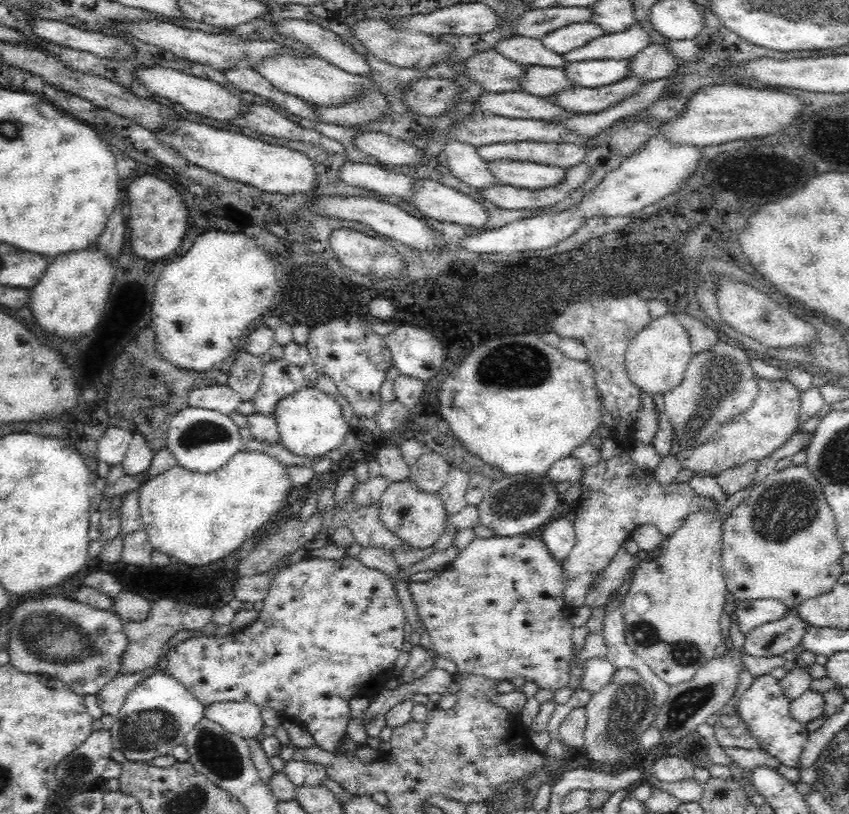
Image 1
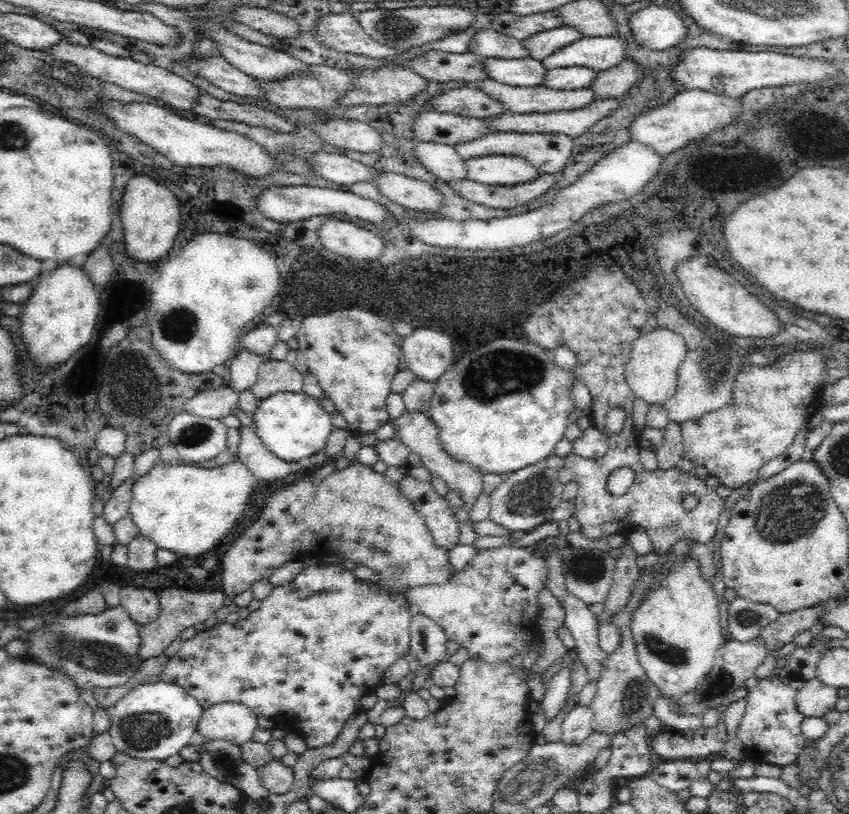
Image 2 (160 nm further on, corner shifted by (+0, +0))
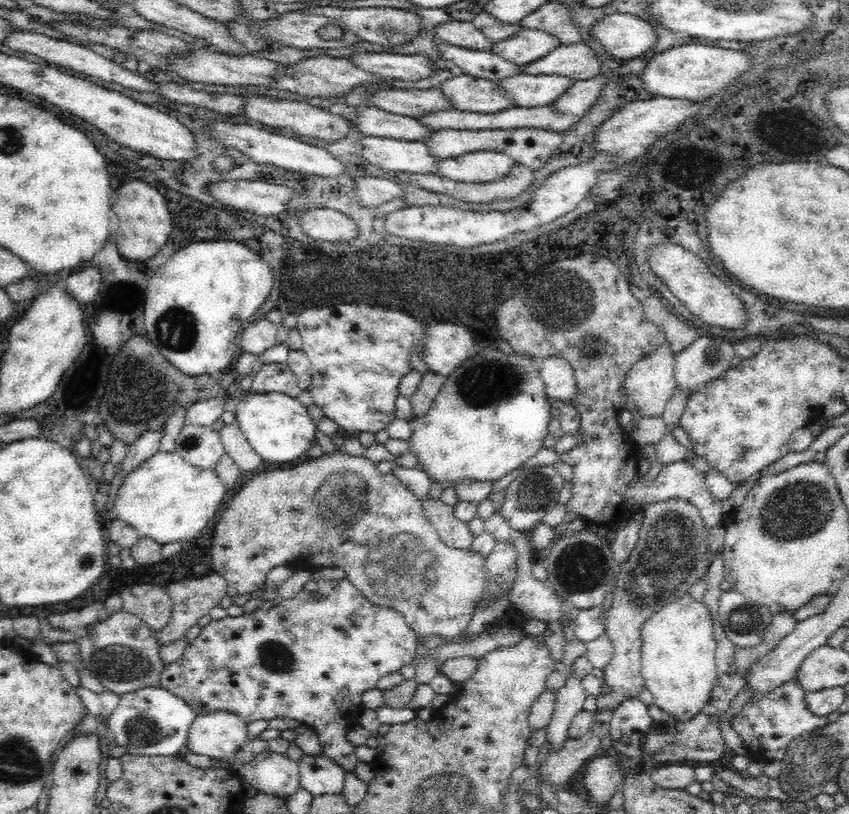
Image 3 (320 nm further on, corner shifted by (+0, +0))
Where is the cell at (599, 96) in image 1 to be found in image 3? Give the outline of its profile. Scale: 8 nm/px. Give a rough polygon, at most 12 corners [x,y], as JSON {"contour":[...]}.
{"contour":[[467,73],[436,88],[450,108],[492,114],[514,107],[494,81]]}

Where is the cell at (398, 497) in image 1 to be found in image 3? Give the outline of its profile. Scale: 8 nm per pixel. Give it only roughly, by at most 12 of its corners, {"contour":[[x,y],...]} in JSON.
{"contour":[[431,498],[424,514],[449,548],[472,548],[476,537],[455,507]]}

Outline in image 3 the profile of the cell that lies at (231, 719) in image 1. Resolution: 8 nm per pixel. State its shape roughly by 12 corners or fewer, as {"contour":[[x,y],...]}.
{"contour":[[228,711],[196,715],[185,746],[232,761],[250,738]]}

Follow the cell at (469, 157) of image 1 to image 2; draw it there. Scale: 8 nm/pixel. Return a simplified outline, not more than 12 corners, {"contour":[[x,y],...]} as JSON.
{"contour":[[418,141],[414,159],[446,183],[466,179],[464,159],[447,144]]}

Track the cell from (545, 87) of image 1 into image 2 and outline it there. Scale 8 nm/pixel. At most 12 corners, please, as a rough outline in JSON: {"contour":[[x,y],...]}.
{"contour":[[483,58],[489,79],[540,87],[545,69],[532,58]]}

